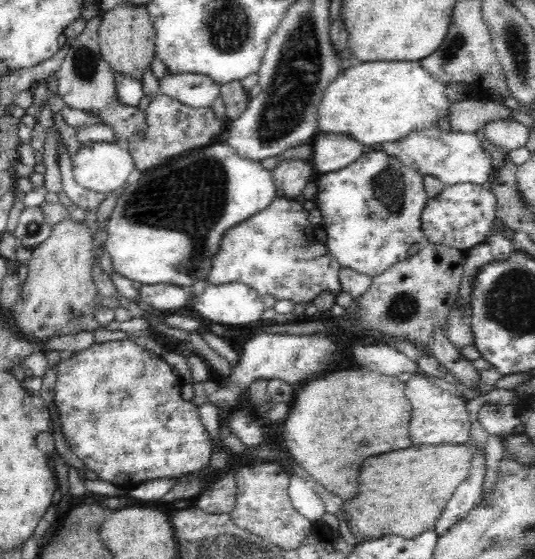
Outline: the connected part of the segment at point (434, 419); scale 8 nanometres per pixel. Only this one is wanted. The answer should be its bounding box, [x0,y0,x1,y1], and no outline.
[404,372,470,445]

